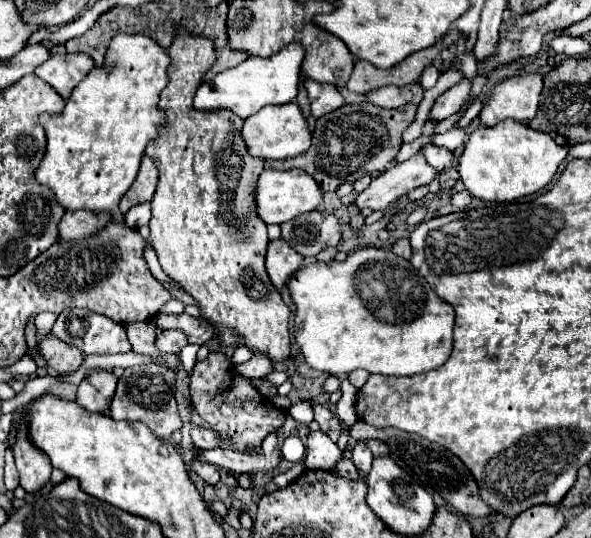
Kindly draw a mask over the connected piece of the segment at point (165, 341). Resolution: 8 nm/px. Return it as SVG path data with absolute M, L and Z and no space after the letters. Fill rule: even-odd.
M163 330L157 336L157 348L165 354L169 354L169 352L177 354L185 344L187 344L187 338L185 338L183 330Z

